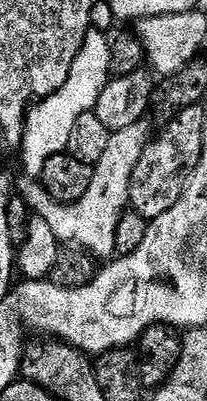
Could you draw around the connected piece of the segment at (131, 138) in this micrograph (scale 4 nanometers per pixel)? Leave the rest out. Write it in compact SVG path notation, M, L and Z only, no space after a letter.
M145 119L138 123L130 123L130 127L122 127L122 131L112 133L110 143L106 143L106 152L93 168L90 191L86 191L82 199L73 201L70 205L62 205L55 201L39 180L27 175L21 176L21 181L19 178L19 196L23 197L35 216L50 223L50 228L61 243L75 243L79 248L87 249L97 259L108 259L116 253L118 219L129 208L134 167L138 167L138 159L142 159L144 148L154 136L154 128L152 129L150 121Z

